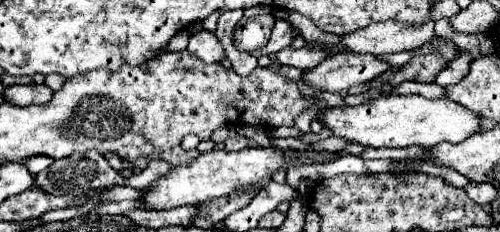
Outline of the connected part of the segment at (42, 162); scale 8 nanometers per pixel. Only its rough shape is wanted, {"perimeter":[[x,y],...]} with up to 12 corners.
{"perimeter":[[45,155],[25,159],[33,175],[47,169],[53,159]]}

